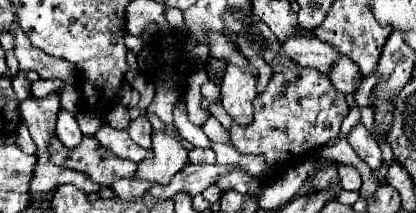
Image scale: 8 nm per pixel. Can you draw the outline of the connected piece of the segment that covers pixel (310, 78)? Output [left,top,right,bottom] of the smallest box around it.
[229,66,349,168]

